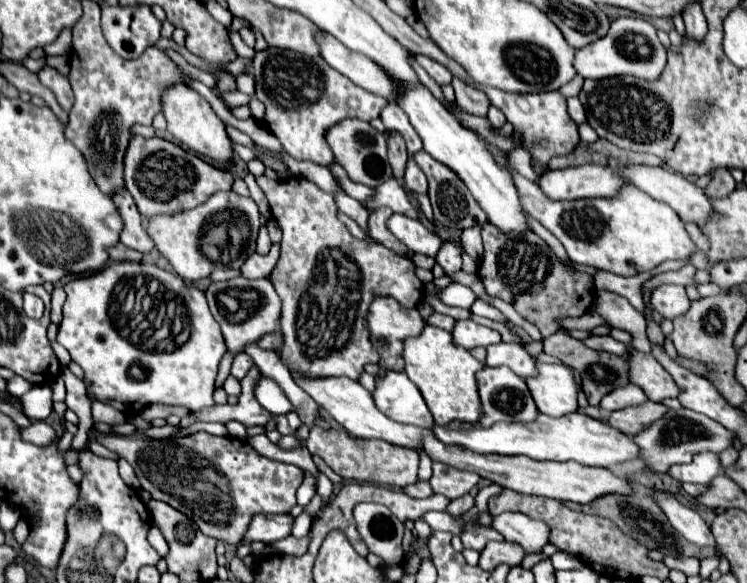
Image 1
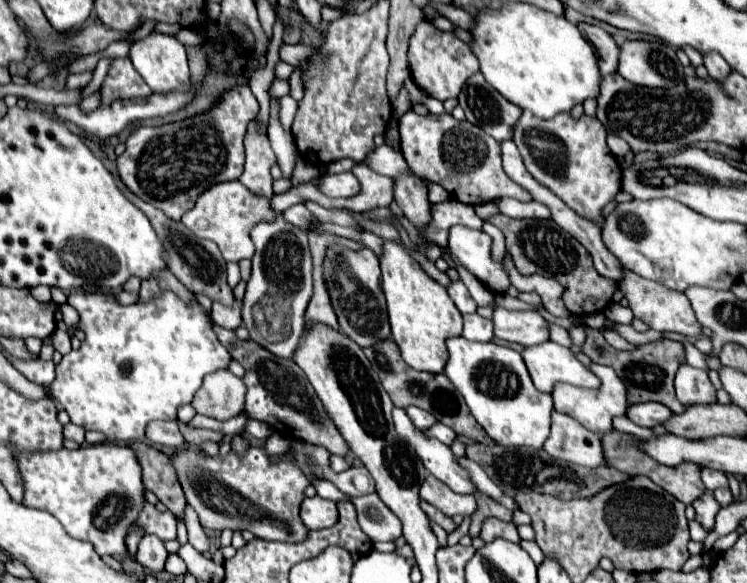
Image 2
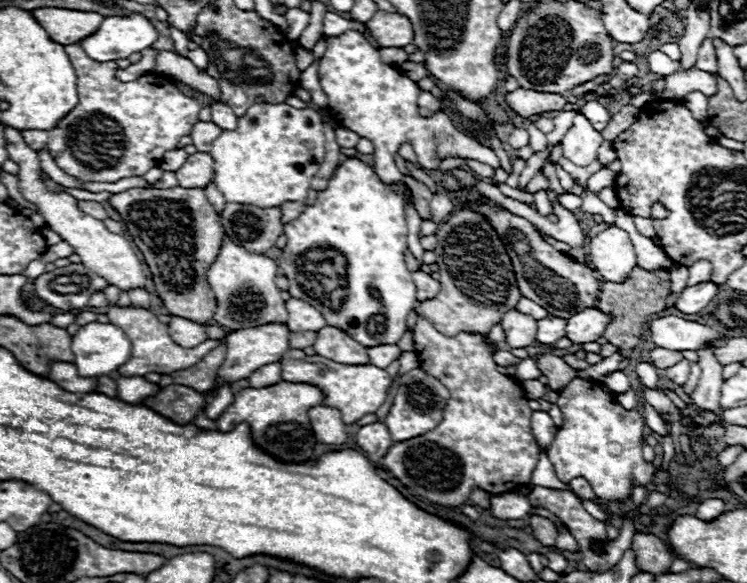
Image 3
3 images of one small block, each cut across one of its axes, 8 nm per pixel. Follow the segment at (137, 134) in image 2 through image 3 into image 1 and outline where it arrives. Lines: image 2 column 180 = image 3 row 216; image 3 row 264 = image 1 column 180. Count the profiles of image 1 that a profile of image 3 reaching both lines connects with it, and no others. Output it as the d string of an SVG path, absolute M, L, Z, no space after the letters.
M134 136L130 140L124 158L124 180L126 190L132 194L142 216L150 218L156 214L176 214L182 210L196 208L204 204L212 194L220 190L230 190L234 178L228 172L216 170L198 156L178 148L176 144L162 138L142 138Z

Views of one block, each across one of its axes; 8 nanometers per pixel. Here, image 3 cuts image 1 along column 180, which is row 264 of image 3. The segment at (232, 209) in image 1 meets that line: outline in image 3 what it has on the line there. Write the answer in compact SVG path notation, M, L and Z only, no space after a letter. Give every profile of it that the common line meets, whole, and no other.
M224 236L220 252L214 264L208 270L208 282L216 296L216 312L214 320L230 330L254 328L270 322L286 322L286 300L282 298L282 290L276 286L278 264L264 254L250 254L244 246L232 242Z

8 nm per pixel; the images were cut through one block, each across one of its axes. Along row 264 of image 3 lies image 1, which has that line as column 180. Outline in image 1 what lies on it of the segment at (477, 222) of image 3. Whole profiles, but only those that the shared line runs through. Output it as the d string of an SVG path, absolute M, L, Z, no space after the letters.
M196 432L186 438L150 440L116 434L96 434L100 444L128 460L142 490L154 500L166 502L186 514L204 534L238 544L256 512L286 514L296 506L296 490L302 484L302 472L292 464L274 462L258 454L248 442L232 436L212 436Z

